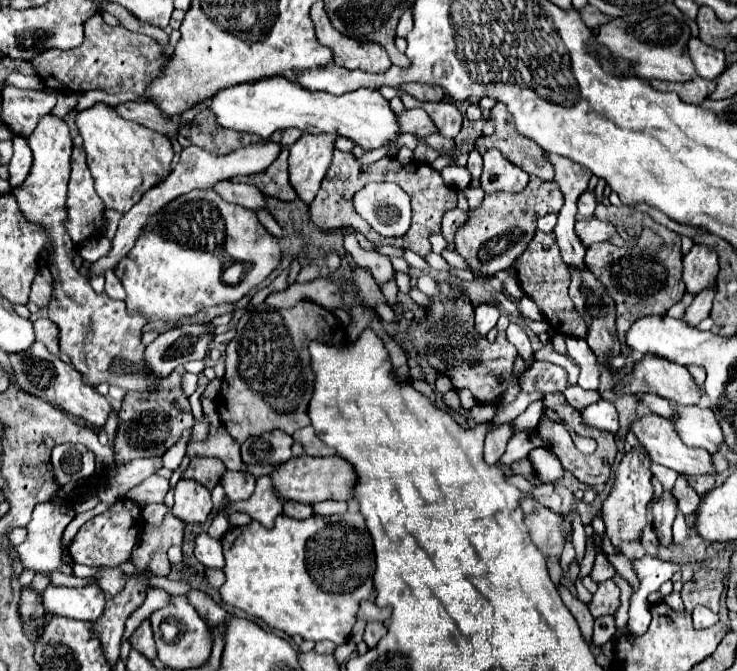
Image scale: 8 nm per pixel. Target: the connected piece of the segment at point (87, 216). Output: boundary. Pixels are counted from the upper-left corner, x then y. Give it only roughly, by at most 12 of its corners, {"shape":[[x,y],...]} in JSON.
{"shape":[[73,147],[65,229],[75,245],[101,231],[105,205],[85,151]]}

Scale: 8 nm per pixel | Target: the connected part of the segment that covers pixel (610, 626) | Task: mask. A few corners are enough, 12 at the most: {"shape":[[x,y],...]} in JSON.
{"shape":[[613,615],[595,619],[595,647],[611,641],[617,627]]}

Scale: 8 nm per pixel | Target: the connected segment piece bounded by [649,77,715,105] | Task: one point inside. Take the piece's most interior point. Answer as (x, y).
(695, 90)

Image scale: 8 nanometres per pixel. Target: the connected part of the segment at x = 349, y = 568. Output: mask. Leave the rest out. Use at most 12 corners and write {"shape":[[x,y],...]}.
{"shape":[[359,511],[221,537],[221,599],[343,645],[373,593]]}

